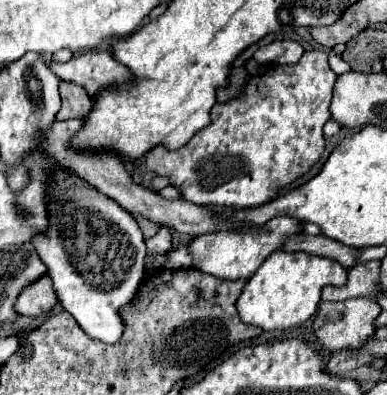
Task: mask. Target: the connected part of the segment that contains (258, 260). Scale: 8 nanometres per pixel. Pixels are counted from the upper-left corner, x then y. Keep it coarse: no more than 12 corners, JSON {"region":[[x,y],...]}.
{"region":[[277,215],[261,231],[193,237],[193,265],[219,279],[249,279],[299,233],[299,221]]}

